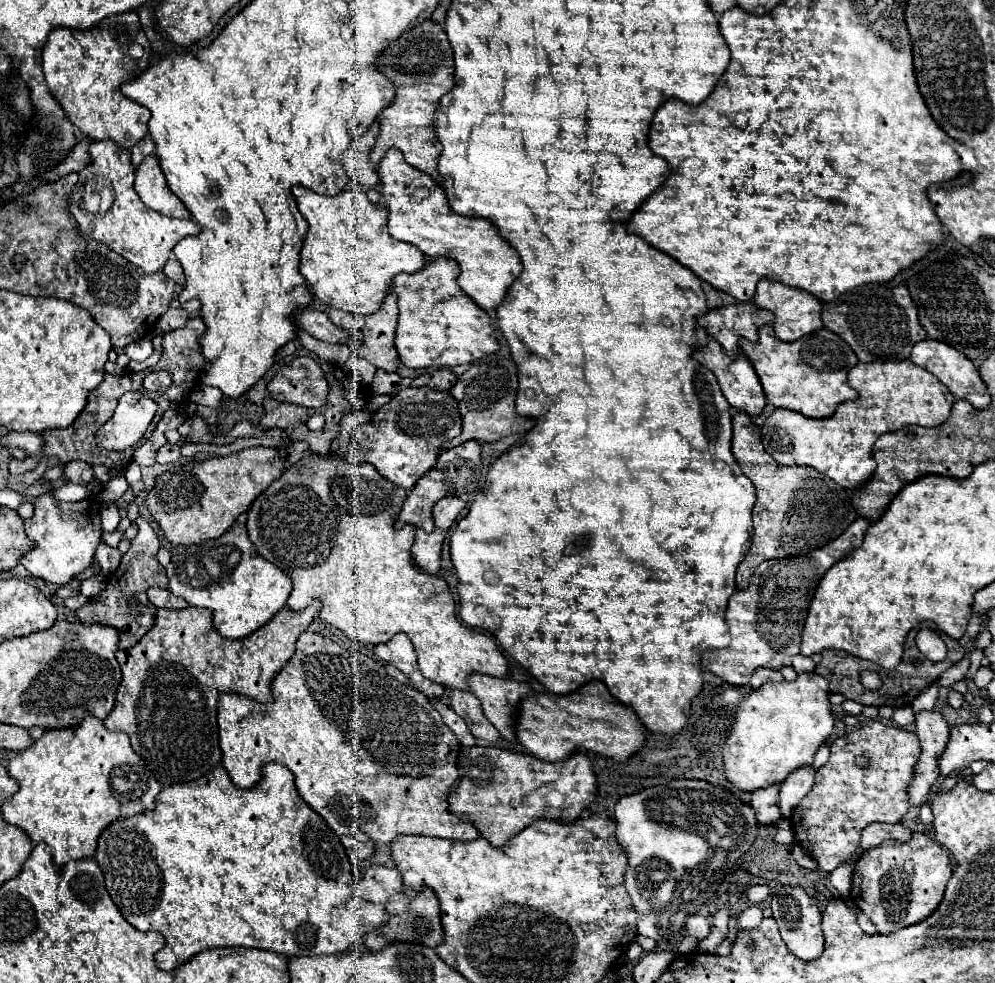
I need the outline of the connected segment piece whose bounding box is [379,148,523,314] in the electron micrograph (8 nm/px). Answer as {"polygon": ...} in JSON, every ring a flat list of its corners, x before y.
{"polygon":[[395,148,387,150,379,164,383,200,389,210,389,234,417,246,425,256,451,256,459,262,459,286,485,312,493,312,503,302,511,282,521,274,521,258,515,248,485,218,467,218,451,210,445,190,431,176,415,170]]}

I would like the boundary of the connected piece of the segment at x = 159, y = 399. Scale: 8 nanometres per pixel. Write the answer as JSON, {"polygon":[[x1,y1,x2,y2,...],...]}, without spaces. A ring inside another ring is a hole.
{"polygon":[[193,316,193,318,187,322,185,328,163,334,163,358,153,366,153,370,171,370,173,384,171,384,171,388,167,388,163,394,153,394,153,400,159,404,159,410,157,410,149,428,147,428,147,434,144,435,139,443,143,444,149,436,152,436,152,433,157,426,157,422,159,422,159,418,161,418,161,414,163,414,163,410,167,408,167,404,179,402,189,390,193,390,193,386,195,386,195,382,197,382,199,374,201,374,201,370,205,368,205,362,207,362,207,360,201,356,201,342,199,342,201,336,203,336,203,332,205,332,203,320]]}

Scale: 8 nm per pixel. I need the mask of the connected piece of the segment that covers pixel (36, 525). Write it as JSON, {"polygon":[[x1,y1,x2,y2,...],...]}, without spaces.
{"polygon":[[63,476,51,482,51,488,33,500,35,512,25,520,25,534,35,542,35,548,23,554,21,564,27,568,31,576,43,578,53,584,67,584,79,572,91,566,95,558,95,550,99,546,99,500,85,498,79,502,61,502,55,498,55,490,65,486,69,480]]}

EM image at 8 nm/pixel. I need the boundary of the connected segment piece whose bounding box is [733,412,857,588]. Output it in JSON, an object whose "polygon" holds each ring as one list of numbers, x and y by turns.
{"polygon":[[747,412,733,416,733,456,757,490,757,502,753,506,753,544,737,568,737,588,749,586,749,578,763,560,807,554,839,538,849,524,857,520,849,490,831,482,831,478,811,466,779,466,771,460]]}

